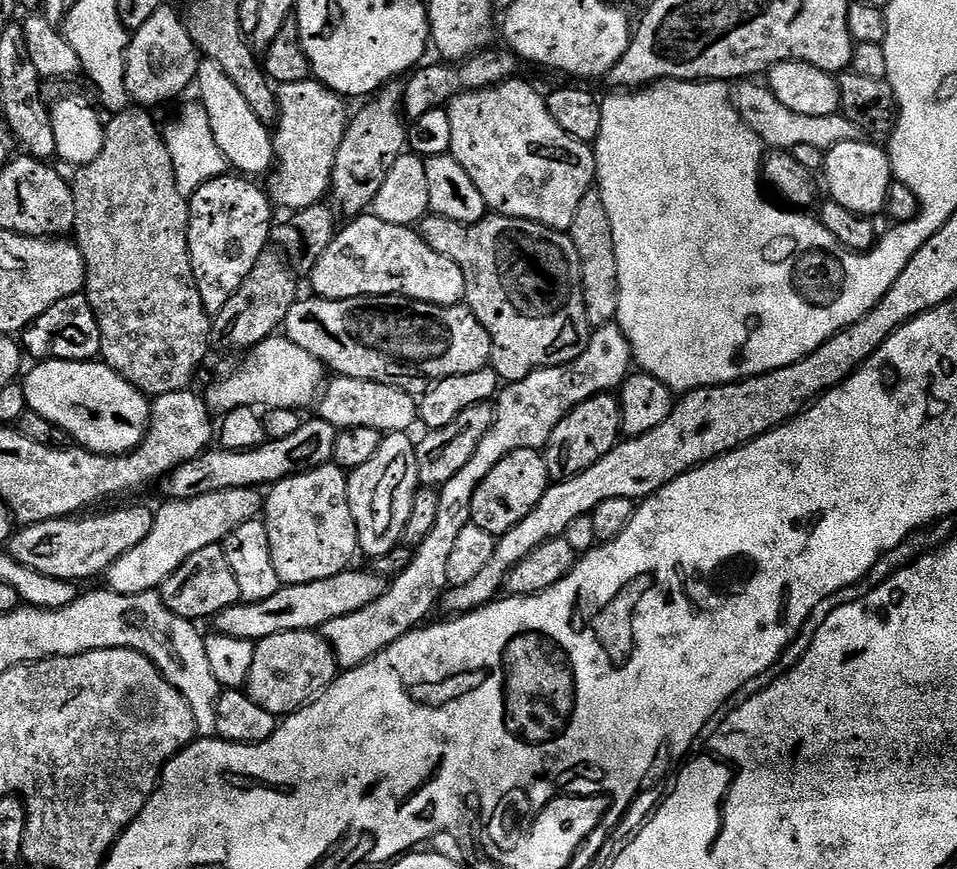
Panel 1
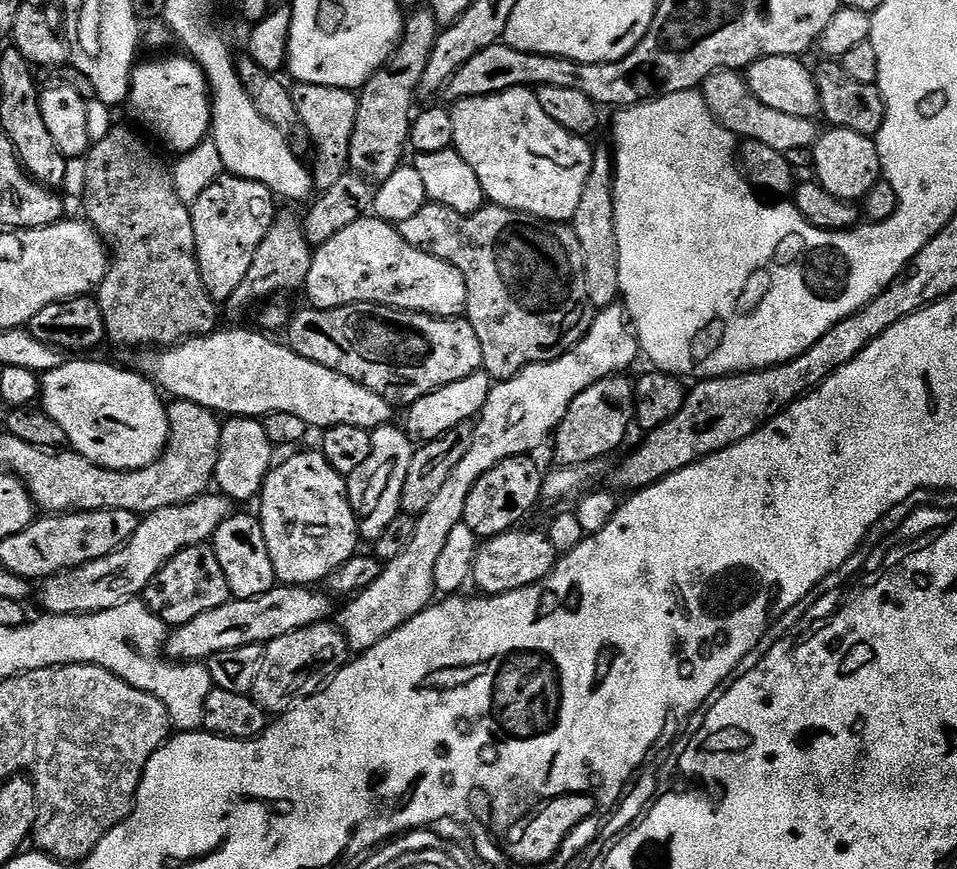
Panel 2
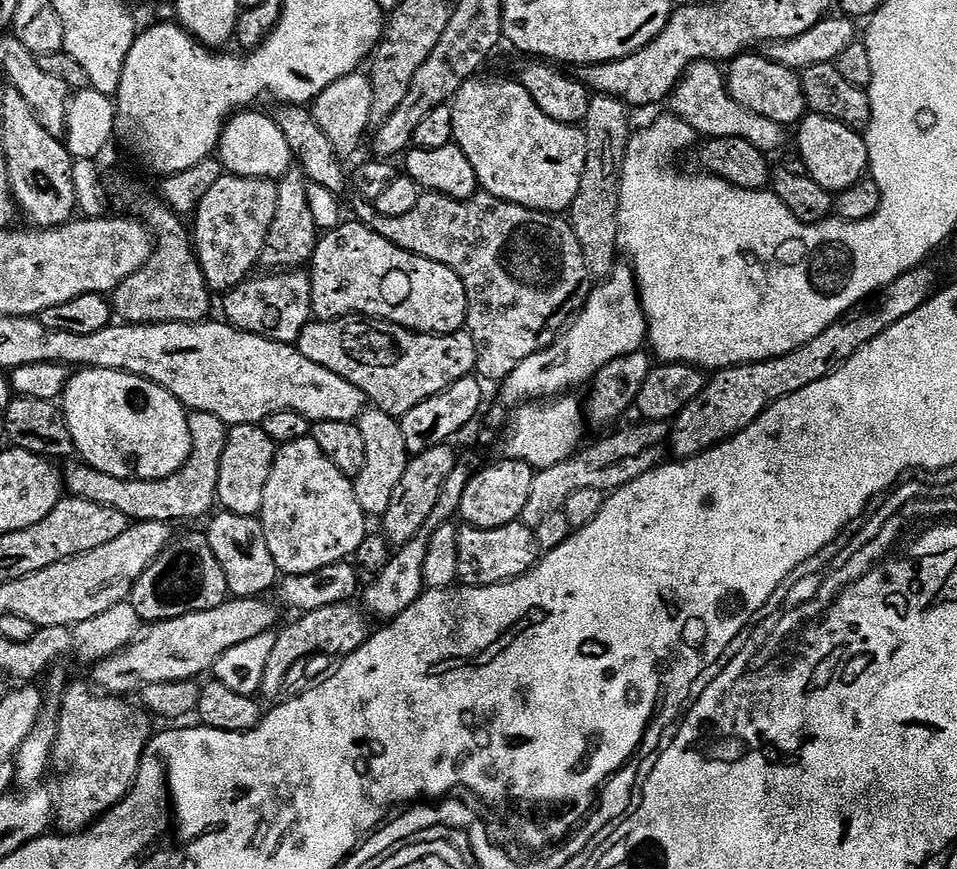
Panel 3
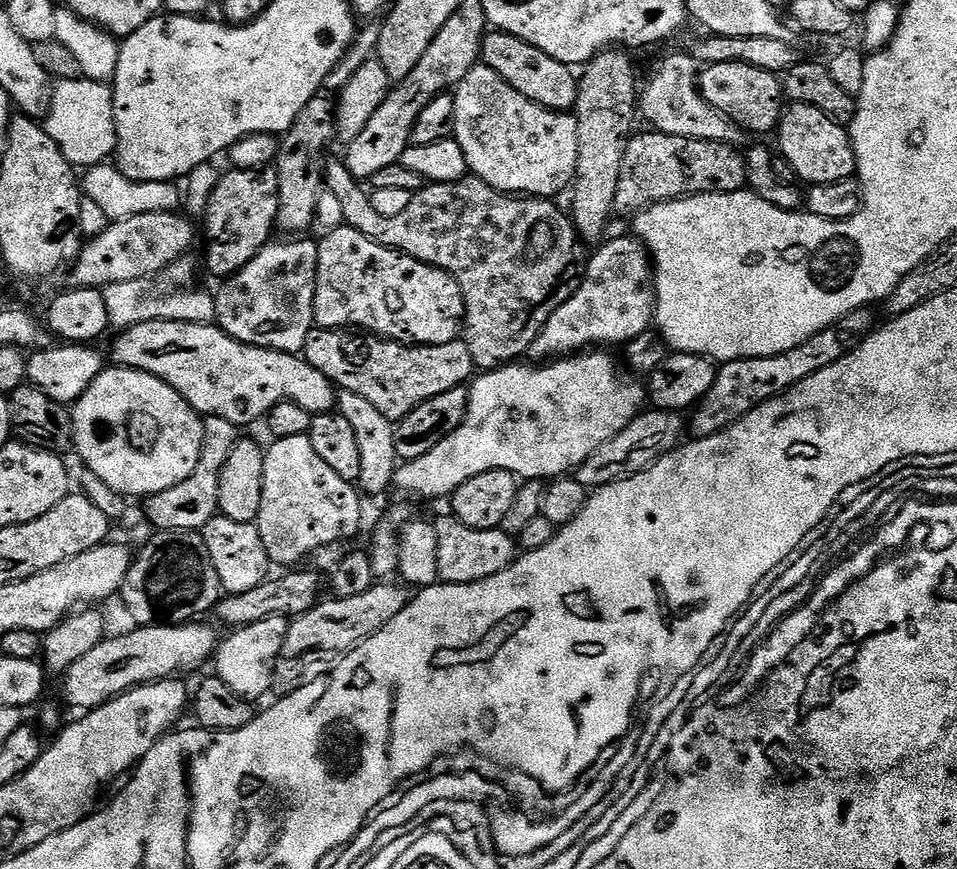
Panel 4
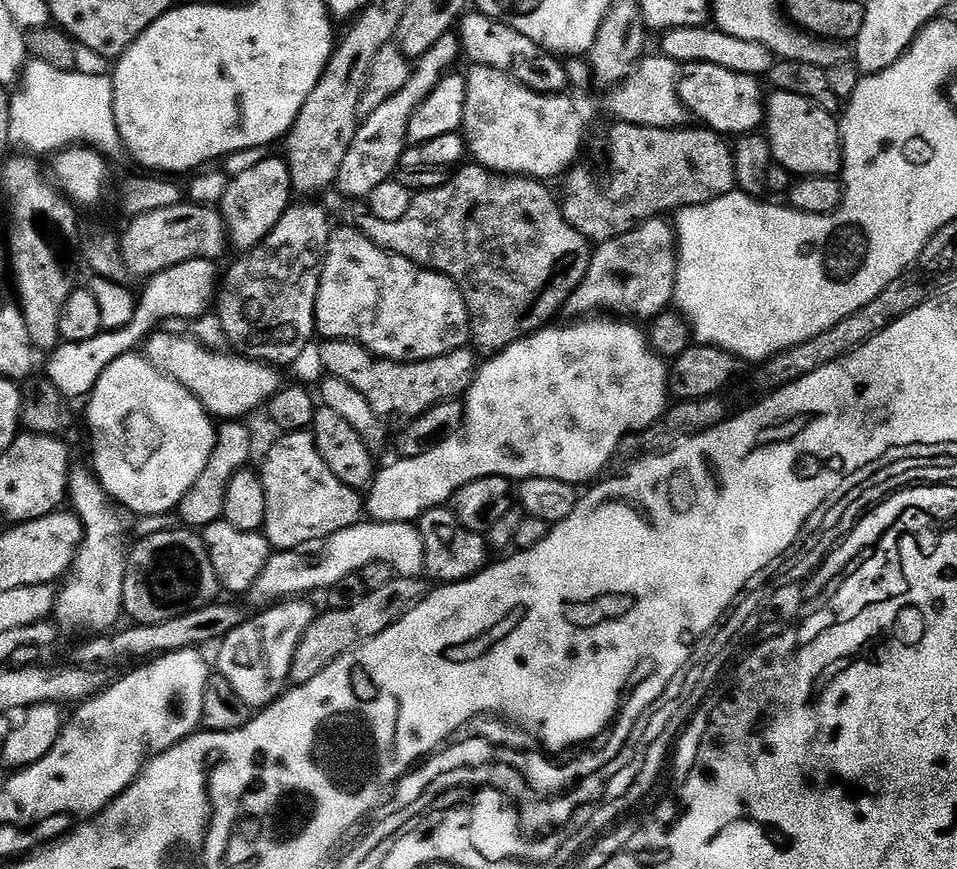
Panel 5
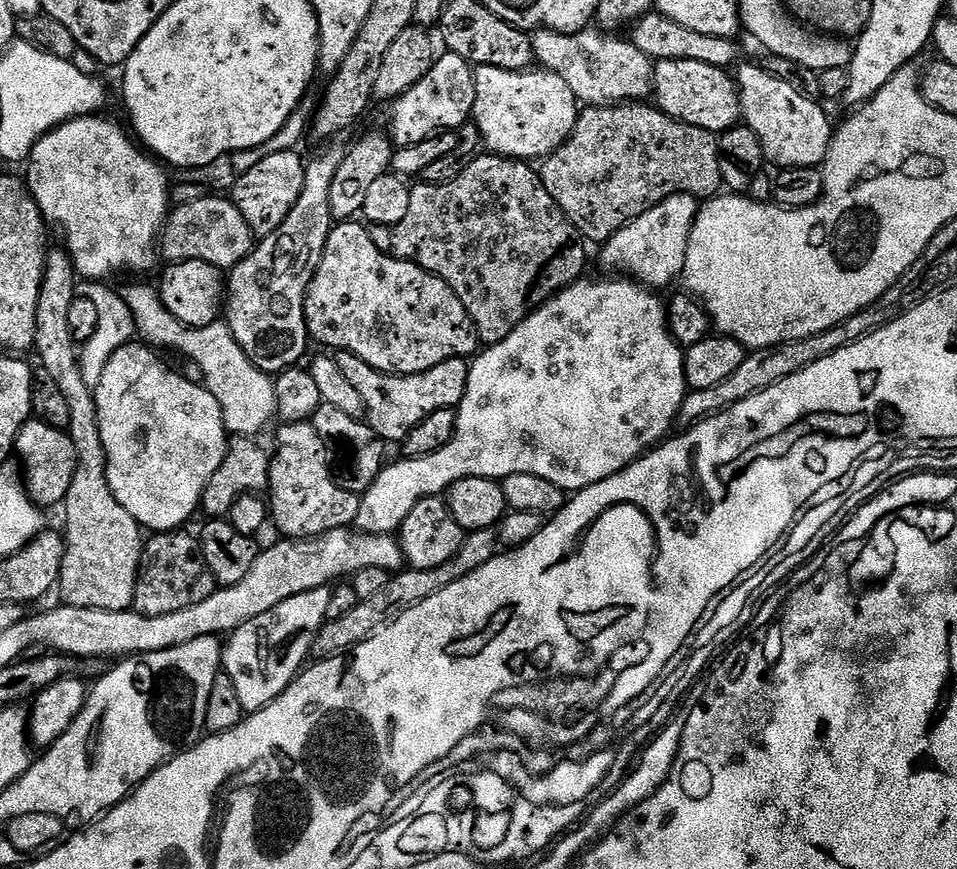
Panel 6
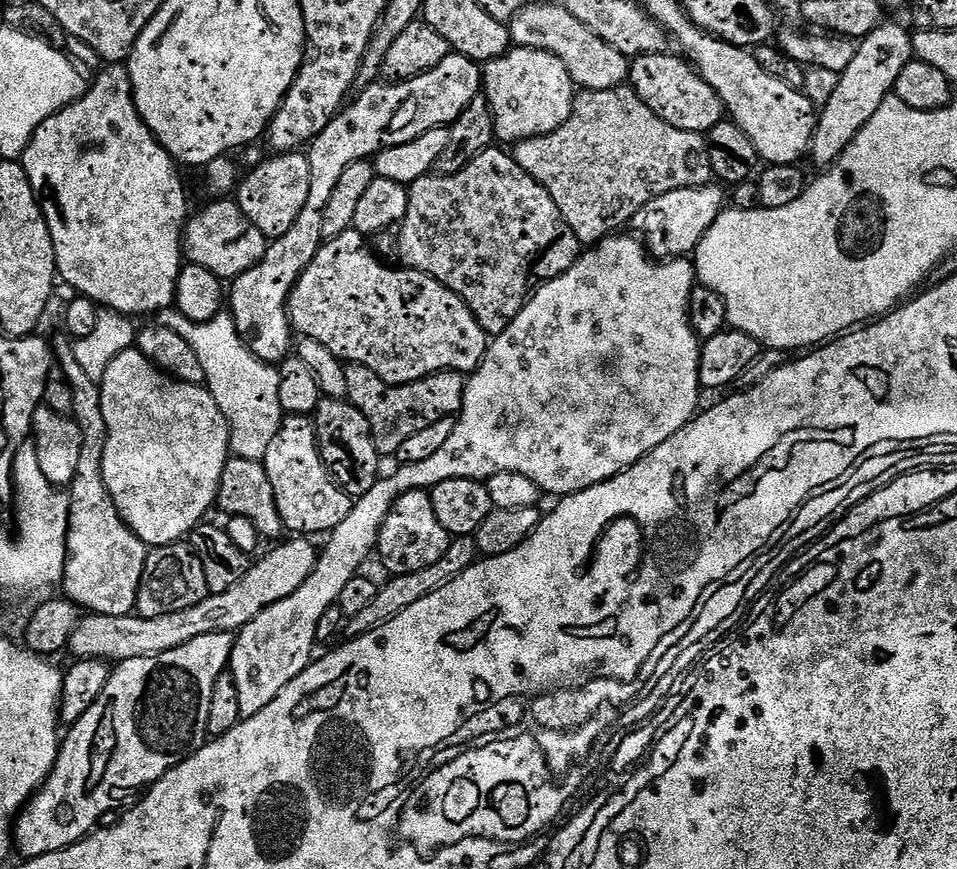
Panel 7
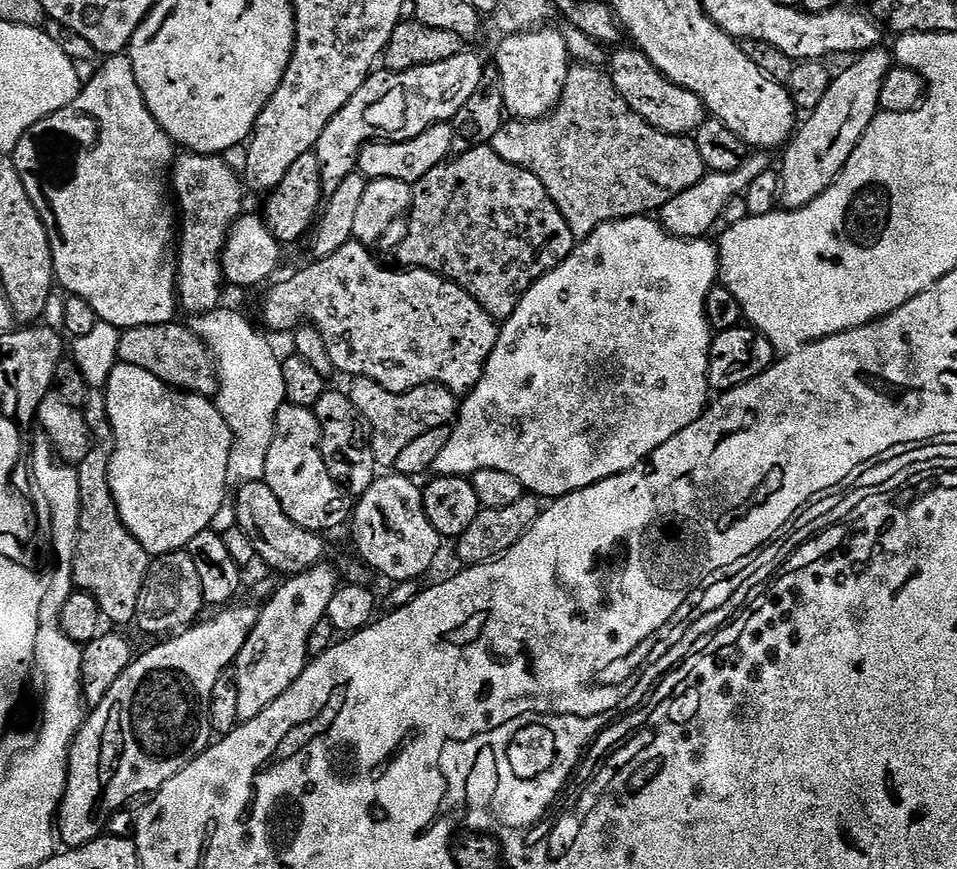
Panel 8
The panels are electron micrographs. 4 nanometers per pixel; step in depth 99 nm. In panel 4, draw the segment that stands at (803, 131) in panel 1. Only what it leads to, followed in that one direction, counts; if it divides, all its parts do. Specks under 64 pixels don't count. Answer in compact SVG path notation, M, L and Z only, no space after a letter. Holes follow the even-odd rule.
M680 50L673 56L668 56L656 68L656 73L648 80L648 85L643 85L638 96L638 112L641 117L649 120L651 127L662 134L670 134L678 138L698 138L699 140L709 140L710 142L722 142L723 144L743 145L746 132L739 124L736 124L725 112L718 111L700 93L698 87L698 65L693 56L689 56L687 51Z

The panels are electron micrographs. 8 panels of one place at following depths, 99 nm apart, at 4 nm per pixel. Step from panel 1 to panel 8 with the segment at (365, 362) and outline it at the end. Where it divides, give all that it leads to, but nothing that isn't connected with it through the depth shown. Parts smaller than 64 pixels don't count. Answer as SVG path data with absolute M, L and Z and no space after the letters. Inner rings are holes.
M365 376L355 377L351 384L352 401L368 423L376 463L384 470L391 469L398 454L402 454L405 446L410 446L410 442L415 442L421 434L449 427L460 415L461 401L457 393L442 384L423 384L409 392L391 392Z

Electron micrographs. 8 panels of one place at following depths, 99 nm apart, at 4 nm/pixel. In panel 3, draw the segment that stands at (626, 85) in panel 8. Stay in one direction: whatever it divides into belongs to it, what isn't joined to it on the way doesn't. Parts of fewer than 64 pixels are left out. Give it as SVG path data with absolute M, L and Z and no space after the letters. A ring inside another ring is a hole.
M762 54L737 56L726 68L728 95L738 106L785 126L799 125L808 112L808 103L802 94L800 77L793 69L776 64Z

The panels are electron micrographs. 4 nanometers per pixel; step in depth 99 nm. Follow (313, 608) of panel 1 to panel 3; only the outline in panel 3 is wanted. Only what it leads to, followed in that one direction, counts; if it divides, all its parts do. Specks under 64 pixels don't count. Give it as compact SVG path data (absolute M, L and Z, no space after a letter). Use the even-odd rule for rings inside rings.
M229 598L214 610L202 610L173 620L159 620L123 651L95 665L95 687L101 693L124 698L129 695L127 692L143 689L145 684L173 684L179 680L196 680L203 672L211 673L218 658L222 658L230 646L258 638L258 634L271 632L277 627L277 605L266 601L264 598Z

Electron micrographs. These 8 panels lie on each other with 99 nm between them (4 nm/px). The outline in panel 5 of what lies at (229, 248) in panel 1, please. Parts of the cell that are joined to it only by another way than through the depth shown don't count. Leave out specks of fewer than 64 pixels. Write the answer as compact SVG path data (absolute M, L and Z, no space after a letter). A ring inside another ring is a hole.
M268 156L242 169L233 180L229 179L226 183L225 196L218 203L218 211L228 227L228 243L233 249L237 248L237 253L243 254L257 248L272 233L274 226L278 226L282 214L286 214L293 203L288 161L276 156Z

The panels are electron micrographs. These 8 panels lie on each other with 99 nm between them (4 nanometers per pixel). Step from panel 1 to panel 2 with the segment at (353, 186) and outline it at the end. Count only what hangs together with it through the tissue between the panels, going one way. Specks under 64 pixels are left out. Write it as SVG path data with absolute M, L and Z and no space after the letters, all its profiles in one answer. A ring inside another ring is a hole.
M421 10L413 11L411 15L409 15L407 19L405 19L404 37L400 39L400 44L396 48L396 53L392 55L391 58L389 58L388 61L385 62L385 64L383 64L382 67L378 69L375 74L366 81L364 87L359 89L358 92L358 114L354 118L354 134L350 138L350 154L348 155L348 166L349 169L351 169L353 173L355 173L355 175L362 176L369 182L383 182L386 178L390 178L390 174L394 174L394 170L401 167L403 160L400 159L402 159L404 156L404 148L406 152L406 149L409 147L408 132L412 129L412 118L414 115L414 107L412 108L412 103L414 103L415 100L418 100L418 89L420 83L422 82L422 74L426 74L426 66L430 62L430 54L434 50L434 42L436 41L438 35L438 27L436 28L437 17L433 15L431 11L420 11Z

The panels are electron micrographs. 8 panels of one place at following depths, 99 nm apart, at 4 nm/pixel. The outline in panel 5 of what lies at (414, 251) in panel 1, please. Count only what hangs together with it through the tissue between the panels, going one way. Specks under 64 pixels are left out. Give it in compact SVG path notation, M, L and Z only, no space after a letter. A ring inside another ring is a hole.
M355 227L340 228L331 233L328 238L328 249L324 255L324 265L320 275L320 285L318 286L318 298L316 299L316 330L324 340L352 340L360 344L368 352L373 352L375 356L380 356L383 360L429 360L450 354L454 350L465 347L469 343L472 335L472 327L468 325L468 307L464 301L464 295L460 292L460 287L448 276L441 272L432 272L429 268L422 268L412 260L407 260L396 255L395 252L387 252L378 247L373 240L366 238Z

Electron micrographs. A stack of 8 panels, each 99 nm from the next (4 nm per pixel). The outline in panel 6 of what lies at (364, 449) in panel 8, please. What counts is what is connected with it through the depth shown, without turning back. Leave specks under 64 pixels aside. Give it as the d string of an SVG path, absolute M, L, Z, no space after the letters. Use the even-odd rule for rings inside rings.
M326 403L320 405L310 423L322 442L328 469L336 484L347 492L357 494L367 492L386 463L385 445L380 437L374 434L374 430L363 419L345 414L343 410L337 410L335 406Z

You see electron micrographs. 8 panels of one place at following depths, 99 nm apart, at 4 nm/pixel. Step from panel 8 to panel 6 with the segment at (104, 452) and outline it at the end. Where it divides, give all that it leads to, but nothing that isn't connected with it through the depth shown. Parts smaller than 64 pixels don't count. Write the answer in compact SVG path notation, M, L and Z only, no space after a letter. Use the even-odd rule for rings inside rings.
M53 247L44 260L44 281L41 284L41 294L38 296L37 310L37 336L34 347L34 355L40 359L39 367L62 390L66 398L68 409L70 409L70 426L67 428L71 436L74 450L77 451L77 466L74 470L73 482L66 494L62 510L64 510L64 557L62 558L62 570L60 571L60 583L58 593L65 605L70 608L97 608L98 610L110 610L111 612L127 612L134 605L134 594L138 582L138 570L140 559L144 553L146 543L145 533L140 523L114 498L108 481L108 463L102 446L102 430L98 426L98 406L96 405L96 394L93 389L88 388L85 379L82 378L80 369L81 349L76 339L70 334L70 306L78 295L78 273L72 266L72 260L63 247Z

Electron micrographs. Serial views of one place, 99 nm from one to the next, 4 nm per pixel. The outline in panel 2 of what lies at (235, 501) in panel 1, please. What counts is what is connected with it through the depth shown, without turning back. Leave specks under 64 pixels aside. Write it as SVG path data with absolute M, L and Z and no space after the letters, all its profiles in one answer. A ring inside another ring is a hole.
M205 494L197 500L191 500L178 506L166 506L162 510L154 510L147 513L141 519L140 525L134 530L134 534L118 550L106 554L106 558L98 558L86 562L80 568L68 568L65 572L59 572L47 577L39 585L40 604L45 613L61 616L62 614L78 614L79 612L97 612L98 610L110 610L110 606L118 606L127 600L135 600L144 591L144 587L182 550L190 546L209 543L212 535L226 522L228 516L233 515L234 504L227 496L219 494Z

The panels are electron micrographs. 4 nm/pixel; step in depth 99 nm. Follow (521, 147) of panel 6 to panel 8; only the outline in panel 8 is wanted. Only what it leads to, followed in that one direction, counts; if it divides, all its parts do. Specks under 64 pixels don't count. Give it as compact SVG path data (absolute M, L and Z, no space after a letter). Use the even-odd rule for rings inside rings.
M545 26L537 28L535 32L519 32L513 36L505 36L499 42L500 49L496 52L496 68L500 71L498 87L504 95L507 115L518 120L543 120L549 112L555 111L568 81L570 57L563 31L555 32L552 26Z

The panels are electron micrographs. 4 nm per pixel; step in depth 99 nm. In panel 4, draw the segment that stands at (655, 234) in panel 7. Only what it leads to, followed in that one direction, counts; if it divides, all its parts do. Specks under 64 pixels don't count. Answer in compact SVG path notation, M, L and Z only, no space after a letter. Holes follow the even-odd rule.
M629 234L616 236L613 240L605 239L597 248L600 249L593 256L591 253L587 257L588 269L582 286L570 299L562 302L562 306L558 306L554 314L550 314L550 322L546 322L546 326L540 331L540 337L532 344L530 356L533 356L533 361L548 362L553 358L579 354L593 346L626 346L634 338L638 338L638 334L653 327L656 315L656 278L652 258L644 241Z

